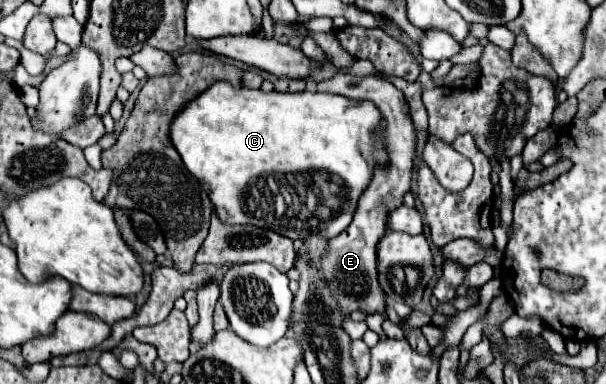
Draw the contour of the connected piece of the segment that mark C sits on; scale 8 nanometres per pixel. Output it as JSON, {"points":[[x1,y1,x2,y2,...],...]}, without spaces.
{"points":[[220,81,176,115,170,139,186,169,202,183,204,191,208,185,212,205,216,205,224,223,272,227,272,231,292,239,306,239,312,233,332,239,350,225,358,199,370,185,376,167,388,165,384,145,374,137,376,125,380,125,380,111,370,101,348,101,346,97,318,91,264,93]]}

